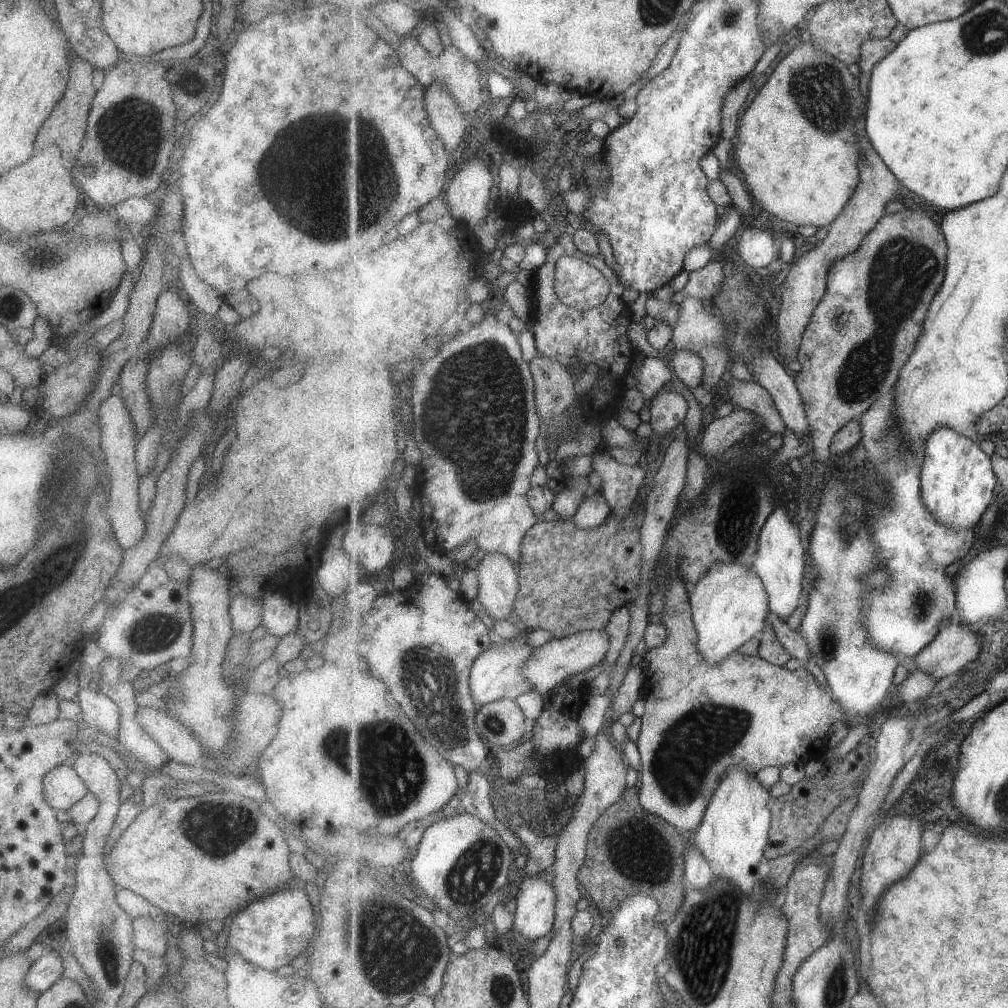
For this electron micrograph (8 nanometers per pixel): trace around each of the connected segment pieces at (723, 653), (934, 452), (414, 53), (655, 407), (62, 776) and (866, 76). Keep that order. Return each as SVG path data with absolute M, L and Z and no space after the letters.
M718 562L694 585L691 593L695 622L700 632L698 648L708 664L720 664L730 658L740 646L766 630L770 606L769 589L755 566L740 562Z
M938 428L930 436L922 462L922 492L926 506L942 524L949 524L954 530L968 530L981 523L986 510L994 502L998 486L996 468L990 457L978 442L956 432L954 428Z
M410 35L402 42L399 51L405 67L420 79L426 89L430 88L432 84L444 82L444 86L448 90L452 90L452 94L460 102L462 112L480 110L490 97L487 90L486 73L482 71L482 68L478 68L478 63L471 61L465 52L455 44L446 46L442 56L434 56L434 53L430 52L418 37Z
M662 390L653 400L650 410L655 432L665 436L677 426L684 424L684 420L688 418L690 402L678 390Z
M70 763L50 769L43 783L44 798L57 811L68 812L89 791Z
M870 38L864 46L862 46L862 62L861 67L861 89L869 100L869 94L872 84L874 68L878 66L878 62L882 62L886 56L890 56L898 44L892 38Z

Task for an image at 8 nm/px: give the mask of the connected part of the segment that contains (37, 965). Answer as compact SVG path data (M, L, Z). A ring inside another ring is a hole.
M50 952L34 961L32 968L26 974L26 988L41 993L49 989L58 979L62 978L64 964L58 952Z

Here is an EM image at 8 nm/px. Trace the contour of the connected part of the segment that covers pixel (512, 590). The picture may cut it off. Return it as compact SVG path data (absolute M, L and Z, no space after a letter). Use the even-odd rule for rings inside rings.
M504 552L486 553L476 571L480 584L478 599L487 614L493 621L508 620L516 610L521 586L516 562Z

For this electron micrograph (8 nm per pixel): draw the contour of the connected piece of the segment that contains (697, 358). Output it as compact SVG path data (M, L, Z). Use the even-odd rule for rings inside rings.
M677 348L670 357L672 365L675 369L676 376L682 384L685 384L692 392L699 385L702 385L702 380L706 378L704 368L706 368L706 359L697 352L689 349Z

